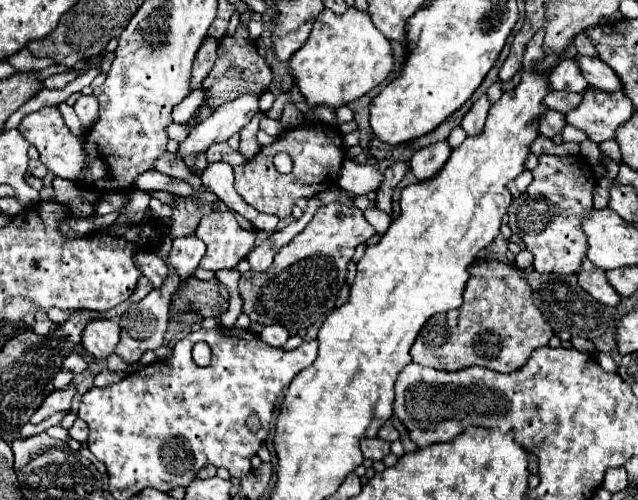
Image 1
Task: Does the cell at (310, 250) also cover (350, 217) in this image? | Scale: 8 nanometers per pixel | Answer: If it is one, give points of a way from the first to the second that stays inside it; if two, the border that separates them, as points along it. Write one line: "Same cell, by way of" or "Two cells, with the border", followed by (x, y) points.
Same cell, by way of (329, 243)

